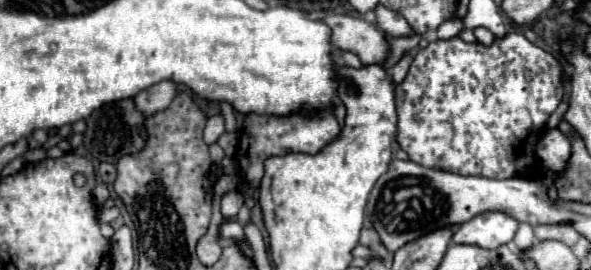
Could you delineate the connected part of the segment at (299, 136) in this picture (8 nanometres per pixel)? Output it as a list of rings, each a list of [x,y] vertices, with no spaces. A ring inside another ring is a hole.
[[[252,113],[252,115],[246,115],[246,119],[244,119],[236,161],[238,161],[238,165],[242,165],[242,173],[244,173],[246,181],[250,181],[254,187],[258,187],[262,173],[264,173],[264,161],[268,157],[288,155],[288,153],[316,155],[328,143],[332,143],[340,133],[342,133],[342,129],[332,113],[318,113],[314,117],[302,117],[302,115],[268,117],[268,115]]]

